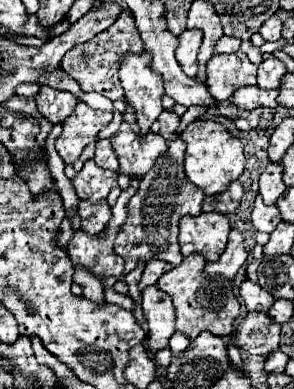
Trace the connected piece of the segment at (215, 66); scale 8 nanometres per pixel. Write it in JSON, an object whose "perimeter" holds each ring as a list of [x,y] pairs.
{"perimeter":[[[243,52],[215,54],[207,62],[207,90],[215,100],[229,100],[241,86],[257,84],[257,66]]]}

